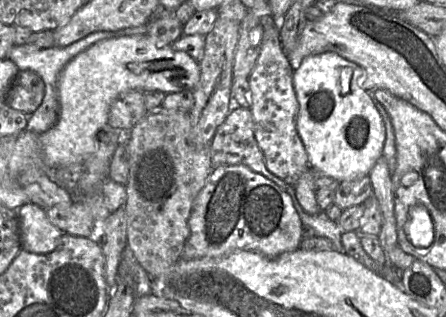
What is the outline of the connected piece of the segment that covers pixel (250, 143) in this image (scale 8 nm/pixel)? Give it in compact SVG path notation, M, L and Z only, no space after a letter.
M234 106L224 122L217 128L211 142L211 162L212 168L237 164L246 165L254 172L273 181L286 192L286 184L283 180L272 174L266 167L263 153L255 138L254 120L249 108Z

